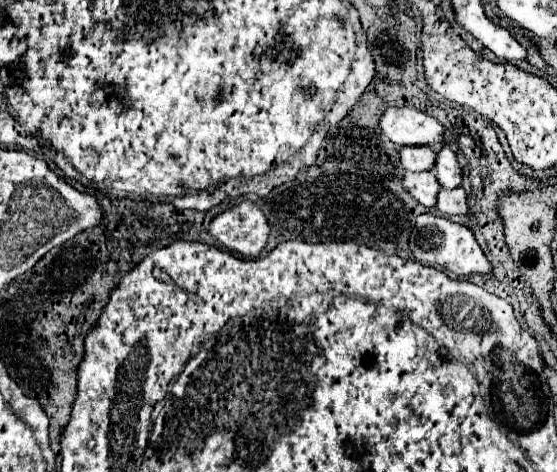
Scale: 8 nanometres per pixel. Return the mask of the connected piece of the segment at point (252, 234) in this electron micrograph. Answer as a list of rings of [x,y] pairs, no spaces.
[[[251,200],[233,204],[217,214],[207,230],[219,246],[245,256],[259,256],[269,236],[265,216]]]

